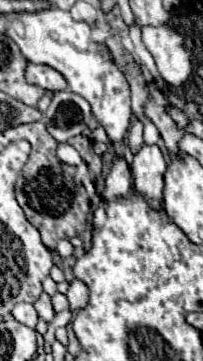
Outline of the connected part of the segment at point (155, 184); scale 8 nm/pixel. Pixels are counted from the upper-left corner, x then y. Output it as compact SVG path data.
M142 145L142 149L134 155L130 169L132 169L132 179L134 179L134 189L146 199L150 209L162 211L166 161L158 145Z

